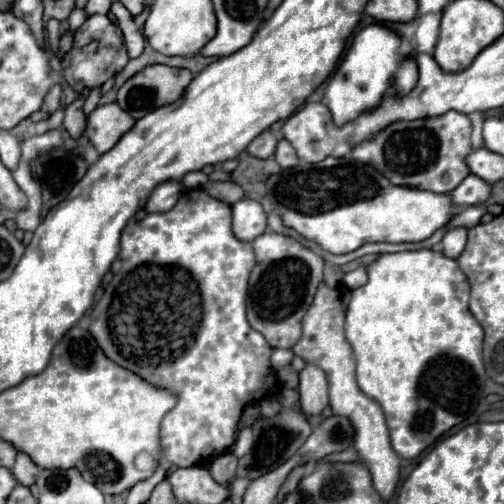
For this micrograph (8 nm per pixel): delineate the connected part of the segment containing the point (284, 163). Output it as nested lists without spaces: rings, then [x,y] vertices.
[[[280,139],[278,141],[278,147],[274,151],[274,159],[278,161],[278,165],[282,169],[288,169],[288,167],[294,167],[298,163],[298,157],[296,157],[296,151],[294,147],[286,141],[286,139]]]

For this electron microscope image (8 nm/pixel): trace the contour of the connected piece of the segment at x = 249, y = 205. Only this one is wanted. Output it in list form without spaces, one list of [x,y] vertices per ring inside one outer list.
[[[242,199],[232,205],[232,233],[240,241],[252,241],[266,231],[266,213],[258,201]]]

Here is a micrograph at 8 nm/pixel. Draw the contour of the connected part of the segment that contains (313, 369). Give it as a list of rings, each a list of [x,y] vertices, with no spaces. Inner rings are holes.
[[[308,363],[300,371],[300,403],[308,415],[322,415],[328,405],[326,375],[316,365]]]

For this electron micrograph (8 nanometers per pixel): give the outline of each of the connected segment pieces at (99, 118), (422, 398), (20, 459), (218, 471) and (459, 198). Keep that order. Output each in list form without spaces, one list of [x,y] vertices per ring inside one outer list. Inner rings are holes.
[[[116,103],[98,105],[86,119],[84,135],[90,139],[98,153],[106,153],[118,143],[118,139],[126,131],[132,129],[132,125],[134,119]]]
[[[418,249],[418,251],[402,251],[402,253],[382,253],[378,255],[376,261],[372,261],[366,267],[368,273],[368,281],[358,287],[352,289],[350,293],[350,303],[348,303],[348,311],[346,311],[346,339],[354,349],[356,355],[356,379],[360,381],[360,389],[376,399],[386,415],[386,423],[390,429],[390,441],[394,451],[404,457],[404,459],[416,459],[426,447],[430,447],[442,433],[446,433],[450,427],[462,423],[464,419],[468,419],[470,415],[464,413],[472,413],[482,397],[484,391],[484,381],[486,381],[486,373],[484,373],[484,363],[482,363],[482,339],[484,339],[484,331],[478,325],[478,321],[474,319],[474,315],[468,309],[468,299],[470,299],[470,283],[466,279],[466,275],[462,273],[462,269],[458,267],[456,259],[446,257],[440,249]]]
[[[18,453],[16,465],[12,467],[12,475],[14,475],[14,479],[16,479],[18,485],[30,487],[30,485],[36,483],[36,479],[40,475],[40,469],[32,463],[32,459],[26,453]]]
[[[224,453],[220,457],[216,457],[210,465],[210,475],[214,477],[214,481],[226,485],[234,479],[234,473],[236,473],[236,465],[238,465],[238,459],[232,455],[232,453]]]
[[[468,175],[456,189],[452,189],[450,193],[452,205],[454,207],[464,207],[464,205],[476,205],[480,201],[486,201],[490,195],[490,185],[486,181],[482,181],[476,175]]]

